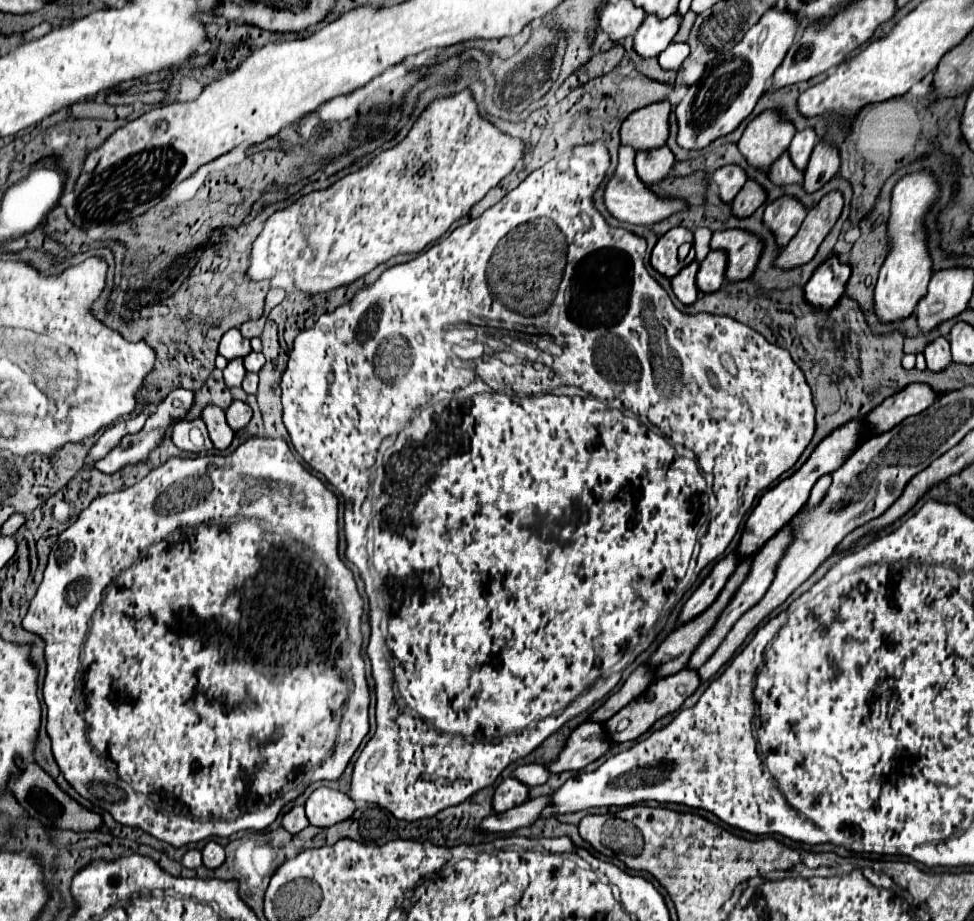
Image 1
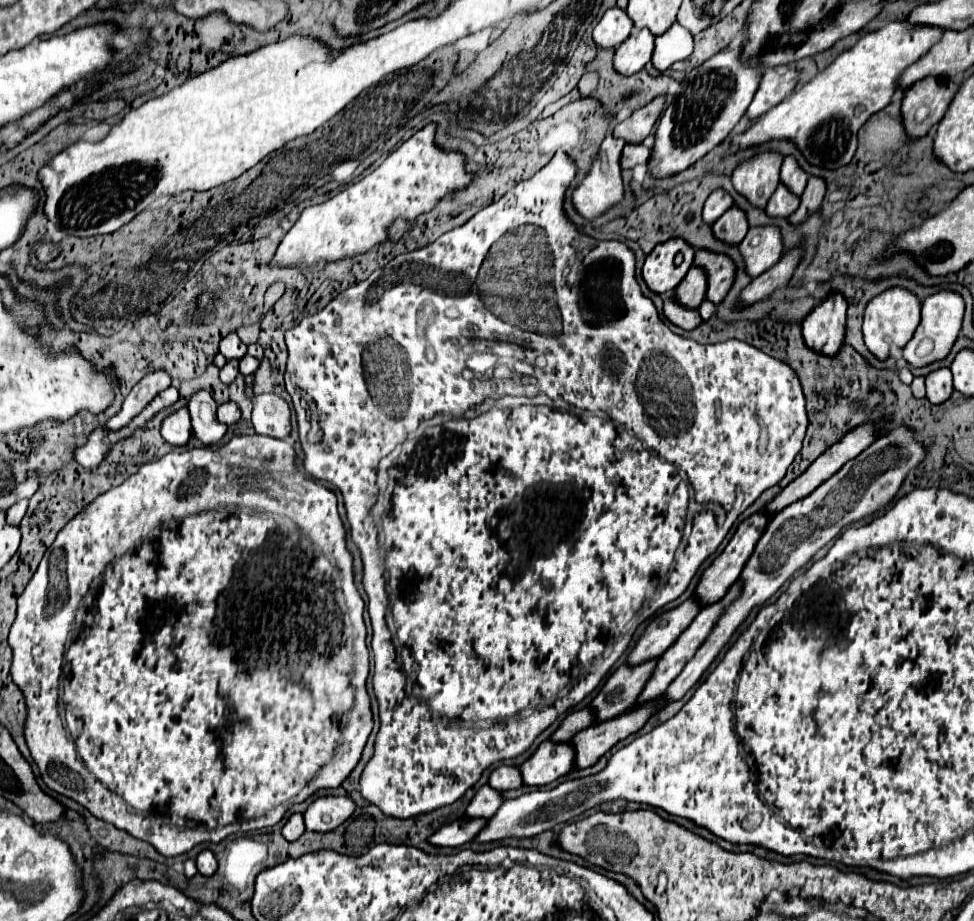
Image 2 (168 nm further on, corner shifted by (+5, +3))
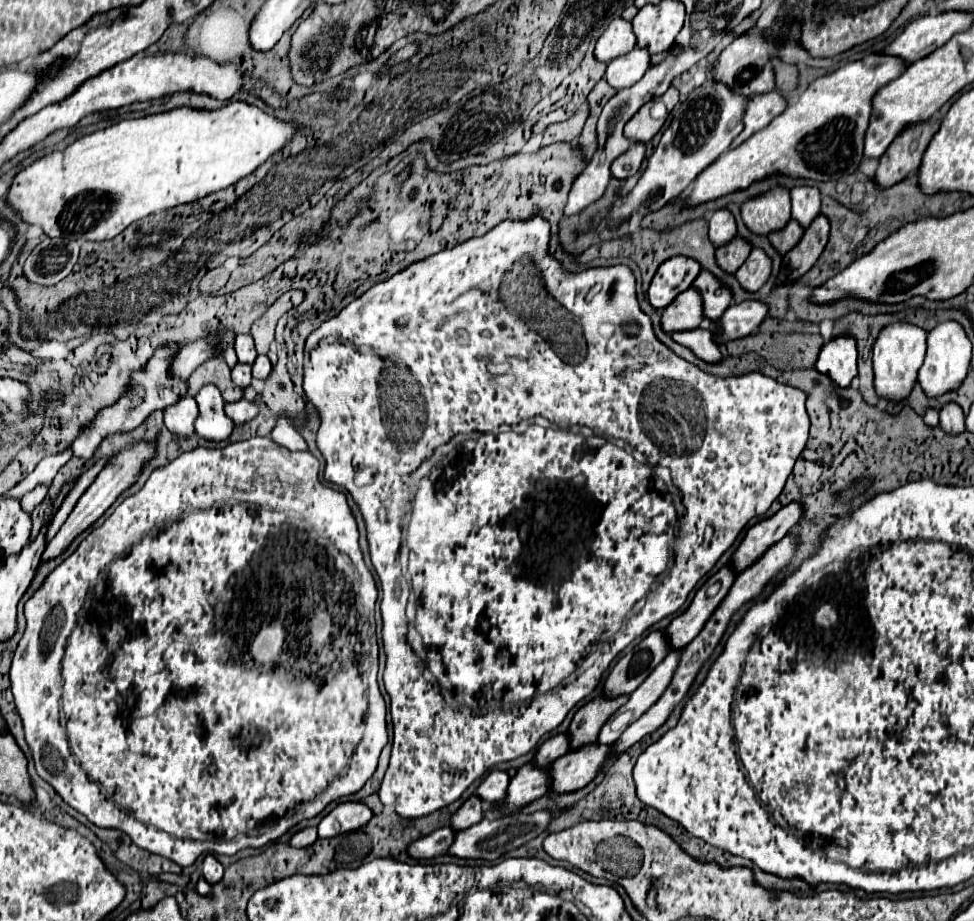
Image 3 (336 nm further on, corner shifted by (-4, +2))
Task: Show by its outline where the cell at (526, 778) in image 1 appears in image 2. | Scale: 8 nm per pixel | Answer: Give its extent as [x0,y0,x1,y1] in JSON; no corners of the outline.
[488,766,522,790]

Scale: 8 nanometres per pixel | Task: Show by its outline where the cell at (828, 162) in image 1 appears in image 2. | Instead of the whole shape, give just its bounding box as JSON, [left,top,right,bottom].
[790,176,826,224]

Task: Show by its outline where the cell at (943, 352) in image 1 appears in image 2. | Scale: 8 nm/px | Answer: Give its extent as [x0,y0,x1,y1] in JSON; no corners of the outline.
[926,366,952,404]

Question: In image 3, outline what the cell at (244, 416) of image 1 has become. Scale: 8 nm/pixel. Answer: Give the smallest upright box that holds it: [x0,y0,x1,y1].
[225,399,259,423]

